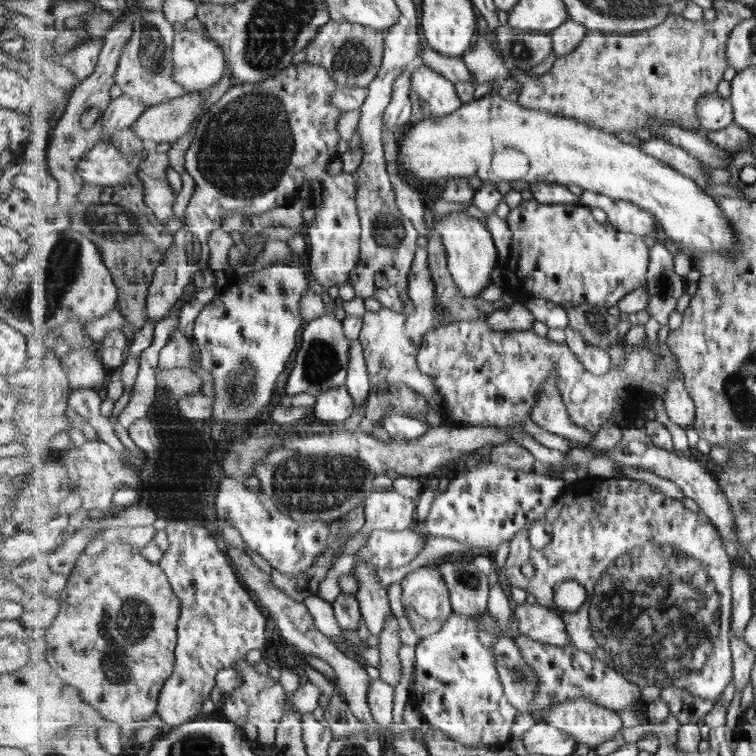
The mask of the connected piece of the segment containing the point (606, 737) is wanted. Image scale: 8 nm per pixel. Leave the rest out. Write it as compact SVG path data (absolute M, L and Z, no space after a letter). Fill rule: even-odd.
M579 699L558 703L541 713L541 723L547 722L566 731L579 744L595 749L603 742L615 740L623 728L619 712L609 710L593 700Z

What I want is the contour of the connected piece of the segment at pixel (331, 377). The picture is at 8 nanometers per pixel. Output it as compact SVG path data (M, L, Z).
M333 314L321 315L319 318L309 321L303 332L301 350L296 352L294 369L286 382L286 397L295 396L306 392L314 397L322 392L343 386L348 378L350 341L343 334L343 324L335 319Z

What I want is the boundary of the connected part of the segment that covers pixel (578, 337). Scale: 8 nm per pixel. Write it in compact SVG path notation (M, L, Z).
M570 324L566 328L566 335L566 342L572 351L578 354L579 360L587 372L591 372L595 376L607 376L612 372L613 359L606 350L585 340L584 334Z

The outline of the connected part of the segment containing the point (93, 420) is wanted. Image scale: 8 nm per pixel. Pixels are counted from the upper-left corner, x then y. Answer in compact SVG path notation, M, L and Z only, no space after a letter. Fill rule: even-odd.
M77 389L72 391L68 402L77 414L88 419L98 436L109 434L111 426L109 419L101 416L103 396L101 389Z

